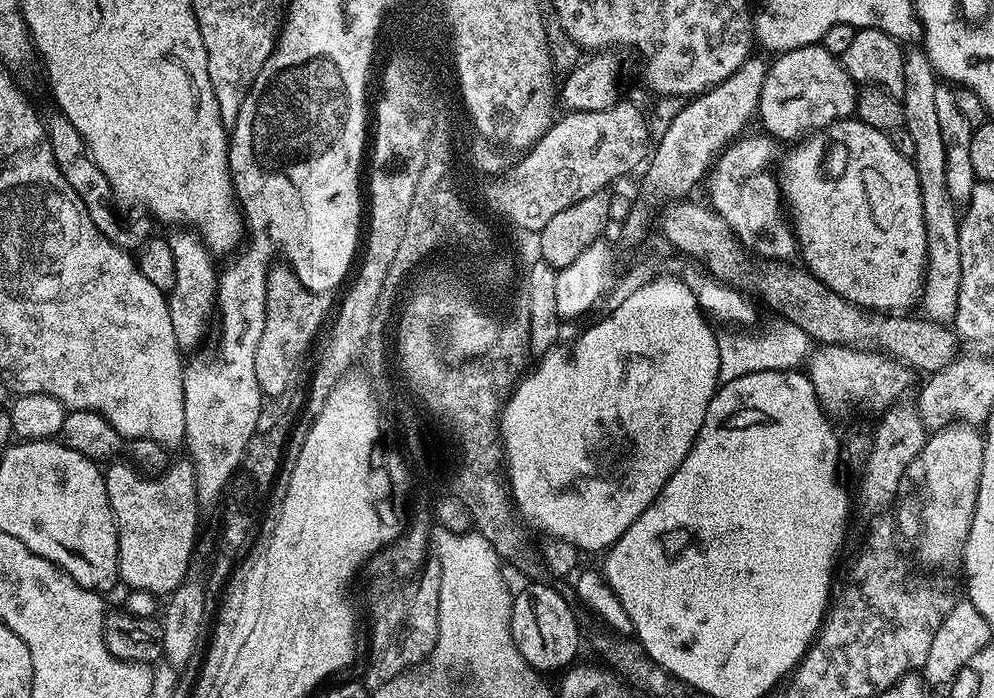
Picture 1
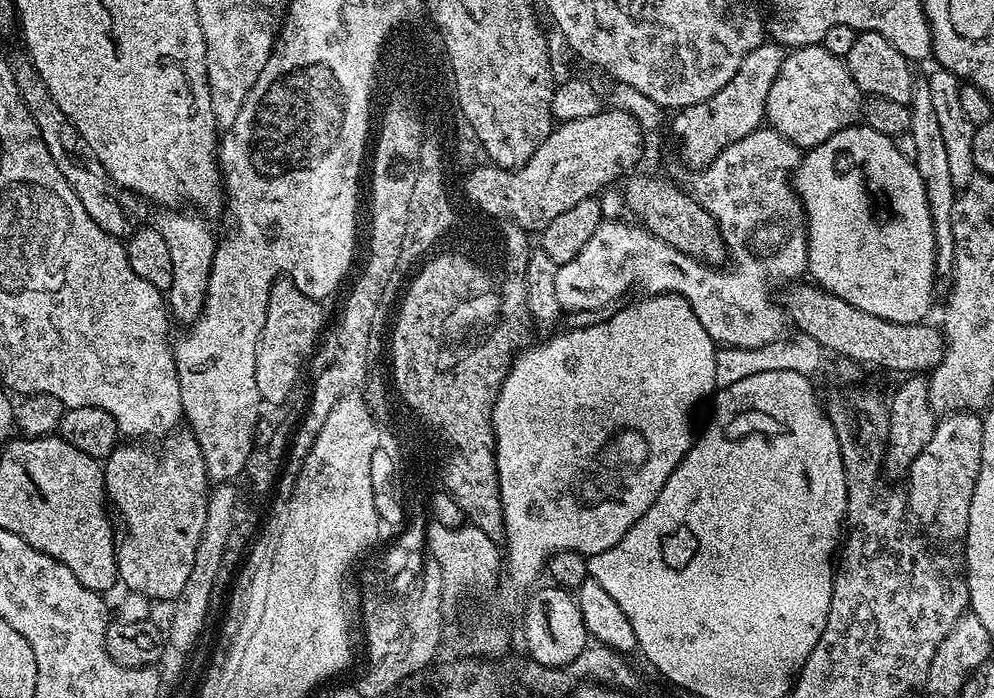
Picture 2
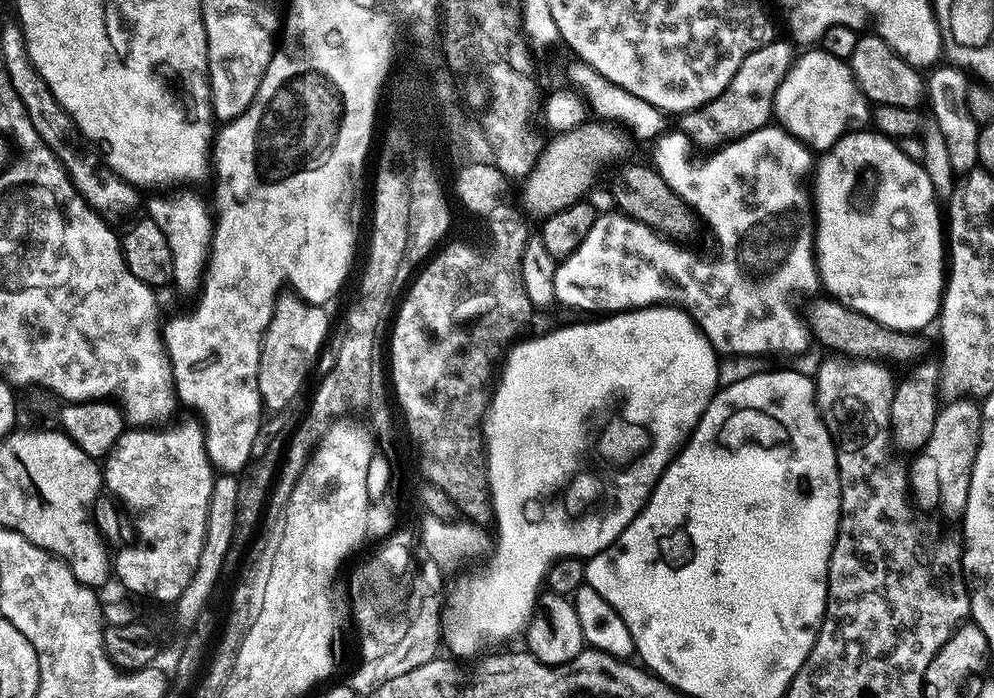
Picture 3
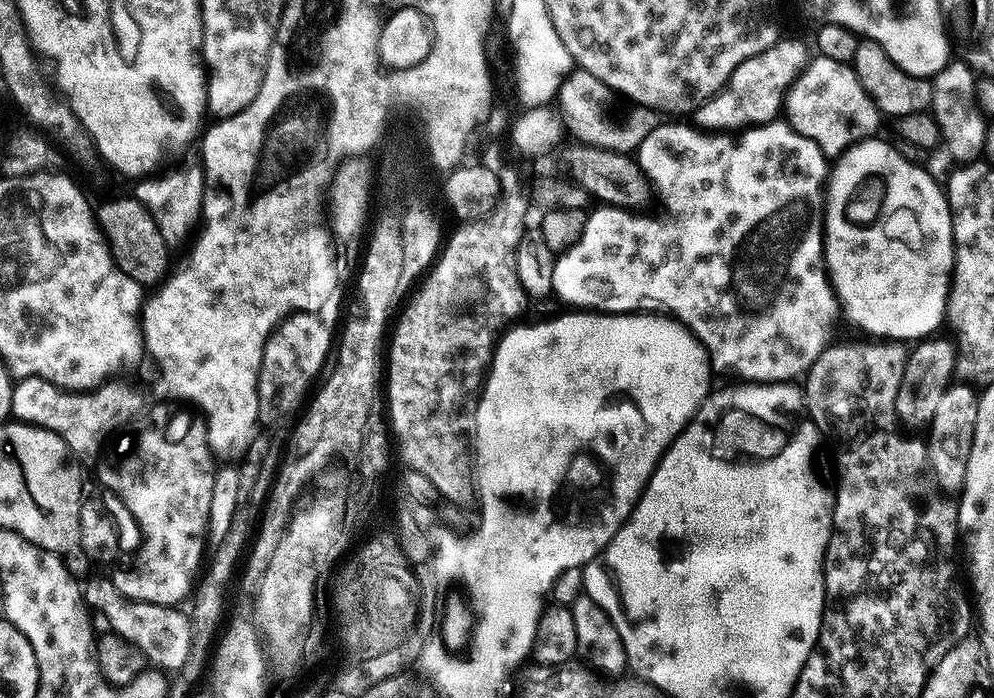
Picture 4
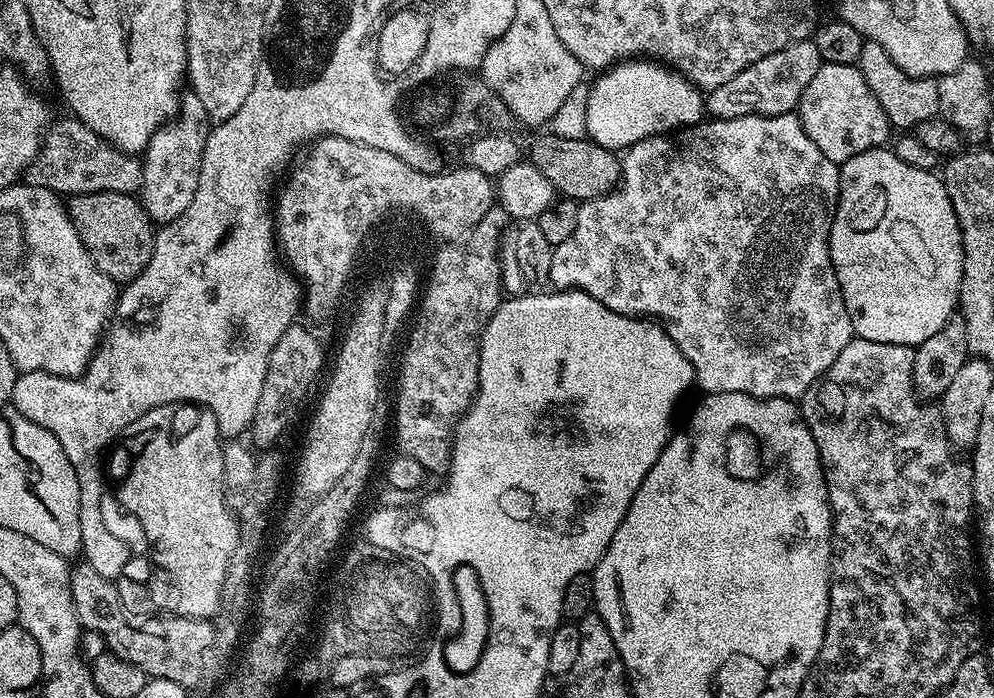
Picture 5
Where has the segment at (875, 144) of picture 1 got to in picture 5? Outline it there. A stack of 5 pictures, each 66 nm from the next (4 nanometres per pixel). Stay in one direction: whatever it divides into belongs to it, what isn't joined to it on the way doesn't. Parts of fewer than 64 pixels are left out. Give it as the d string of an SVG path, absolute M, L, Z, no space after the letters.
M884 146L871 148L862 154L854 154L845 164L839 165L839 169L840 196L836 200L836 211L832 216L832 229L828 232L828 253L840 283L840 293L846 302L846 310L850 314L853 333L859 339L870 342L890 342L913 346L926 342L926 338L930 338L930 334L938 334L938 330L942 330L942 326L946 326L946 322L957 311L964 273L964 243L960 233L960 223L943 179L935 171L916 169L914 166L907 165L896 156L895 151Z

